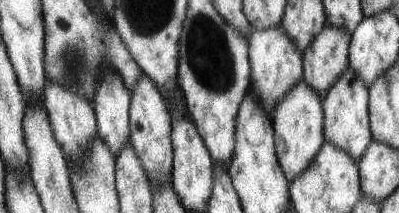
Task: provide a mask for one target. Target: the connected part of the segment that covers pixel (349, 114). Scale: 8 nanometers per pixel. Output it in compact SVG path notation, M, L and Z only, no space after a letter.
M346 68L340 78L332 83L326 90L326 94L321 97L321 107L323 112L323 137L324 141L348 154L354 162L358 162L364 154L368 143L371 141L369 129L367 88L360 78L349 68Z

